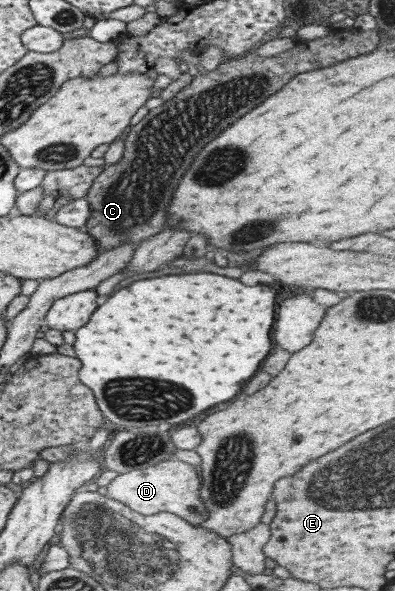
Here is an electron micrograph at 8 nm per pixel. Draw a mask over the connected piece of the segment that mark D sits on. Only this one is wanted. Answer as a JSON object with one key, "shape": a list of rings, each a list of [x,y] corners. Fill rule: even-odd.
{"shape":[[[174,458],[160,462],[147,468],[135,468],[132,471],[118,474],[108,485],[106,493],[109,499],[125,504],[130,510],[145,516],[155,513],[167,512],[187,523],[199,526],[207,519],[205,507],[201,507],[201,499],[197,497],[199,489],[199,477],[195,467],[175,461]]]}

